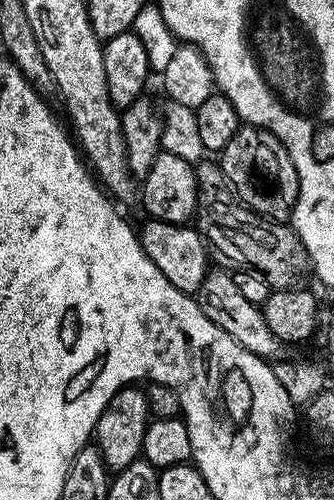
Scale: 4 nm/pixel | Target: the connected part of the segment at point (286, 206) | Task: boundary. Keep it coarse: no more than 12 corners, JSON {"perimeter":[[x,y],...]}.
{"perimeter":[[250,124],[221,151],[235,197],[286,223],[299,177],[286,150]]}

